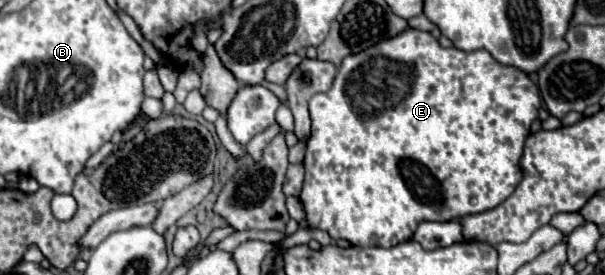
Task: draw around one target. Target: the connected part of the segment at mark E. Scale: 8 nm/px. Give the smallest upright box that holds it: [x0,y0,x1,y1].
[300,28,540,248]

